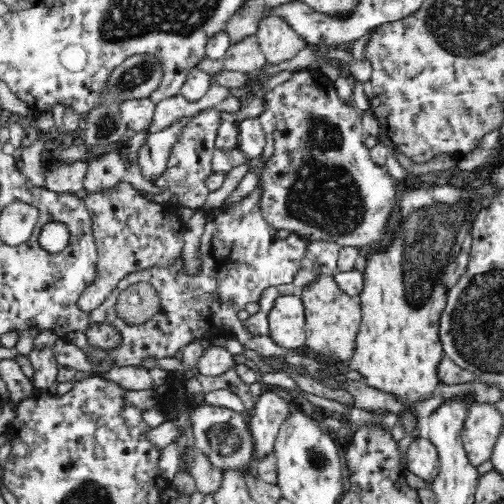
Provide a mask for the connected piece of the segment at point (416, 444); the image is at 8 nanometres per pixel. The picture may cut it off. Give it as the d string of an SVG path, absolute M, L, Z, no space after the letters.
M424 432L414 435L414 440L406 448L406 458L408 458L409 471L430 486L438 475L439 456L434 443Z

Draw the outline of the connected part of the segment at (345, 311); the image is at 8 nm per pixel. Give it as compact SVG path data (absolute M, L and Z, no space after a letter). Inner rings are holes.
M319 275L310 286L299 290L306 313L305 346L322 358L336 360L337 364L351 362L356 351L356 340L361 323L361 302L340 290L332 275Z

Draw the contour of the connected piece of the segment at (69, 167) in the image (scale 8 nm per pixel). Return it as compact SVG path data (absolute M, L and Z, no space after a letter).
M82 160L70 164L54 164L50 170L46 170L46 190L60 194L82 190L87 163L86 160Z

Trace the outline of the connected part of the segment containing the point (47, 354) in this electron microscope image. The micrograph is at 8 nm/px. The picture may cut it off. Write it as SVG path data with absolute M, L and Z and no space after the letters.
M43 348L42 350L32 350L28 354L30 362L34 367L34 385L42 389L44 393L55 396L56 389L59 385L57 378L59 365L56 362L52 349Z

